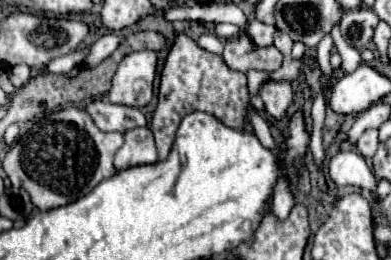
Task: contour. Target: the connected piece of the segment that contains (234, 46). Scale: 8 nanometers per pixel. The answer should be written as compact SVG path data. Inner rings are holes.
M243 33L237 35L237 39L229 39L225 43L221 57L229 69L241 71L241 73L247 73L249 69L273 71L273 69L279 69L283 63L283 55L279 49L275 49L273 45L267 49L253 47Z

